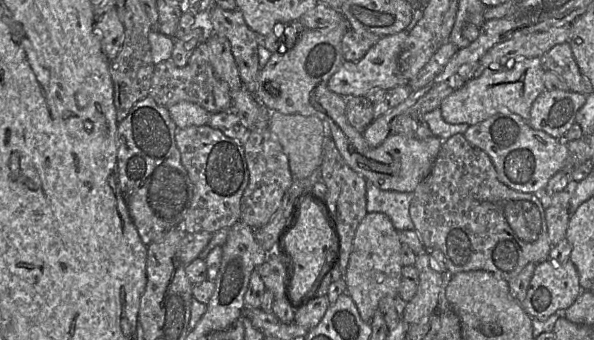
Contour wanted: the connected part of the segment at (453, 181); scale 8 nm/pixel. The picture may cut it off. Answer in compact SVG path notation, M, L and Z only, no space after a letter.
M455 134L442 142L429 174L413 192L409 214L425 249L442 251L446 268L453 274L484 270L509 282L529 263L549 259L552 245L538 195L516 191L499 181L489 156L466 141L464 134Z

